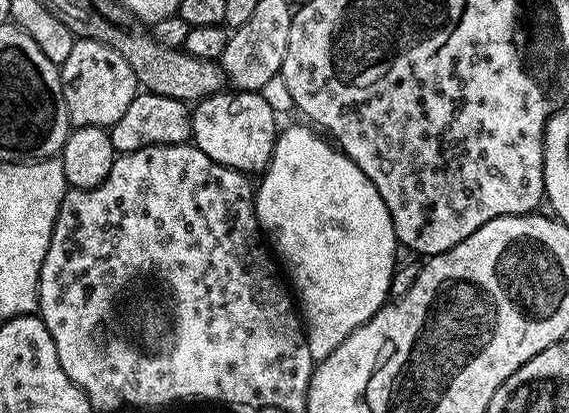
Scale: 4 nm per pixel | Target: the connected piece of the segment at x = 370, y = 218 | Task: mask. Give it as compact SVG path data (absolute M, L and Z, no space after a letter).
M303 126L288 127L285 131L283 128L277 134L272 159L268 162L266 170L259 176L260 183L258 179L254 198L256 201L256 220L260 223L261 232L270 240L275 254L286 272L287 282L294 292L294 298L302 316L304 330L310 345L310 353L313 360L319 361L330 357L330 353L334 353L334 349L338 349L338 345L342 345L342 341L346 341L346 337L350 337L350 333L354 333L354 329L358 329L363 323L370 321L370 317L374 317L374 313L378 313L378 309L389 302L388 290L390 289L390 281L392 280L392 274L395 273L397 268L395 261L395 245L397 241L392 218L386 209L386 201L382 201L378 189L374 189L374 185L368 180L366 173L362 173L362 169L358 169L358 165L354 165L354 161L350 161L350 157L345 155L339 147L329 142L323 134L317 133L311 126Z

